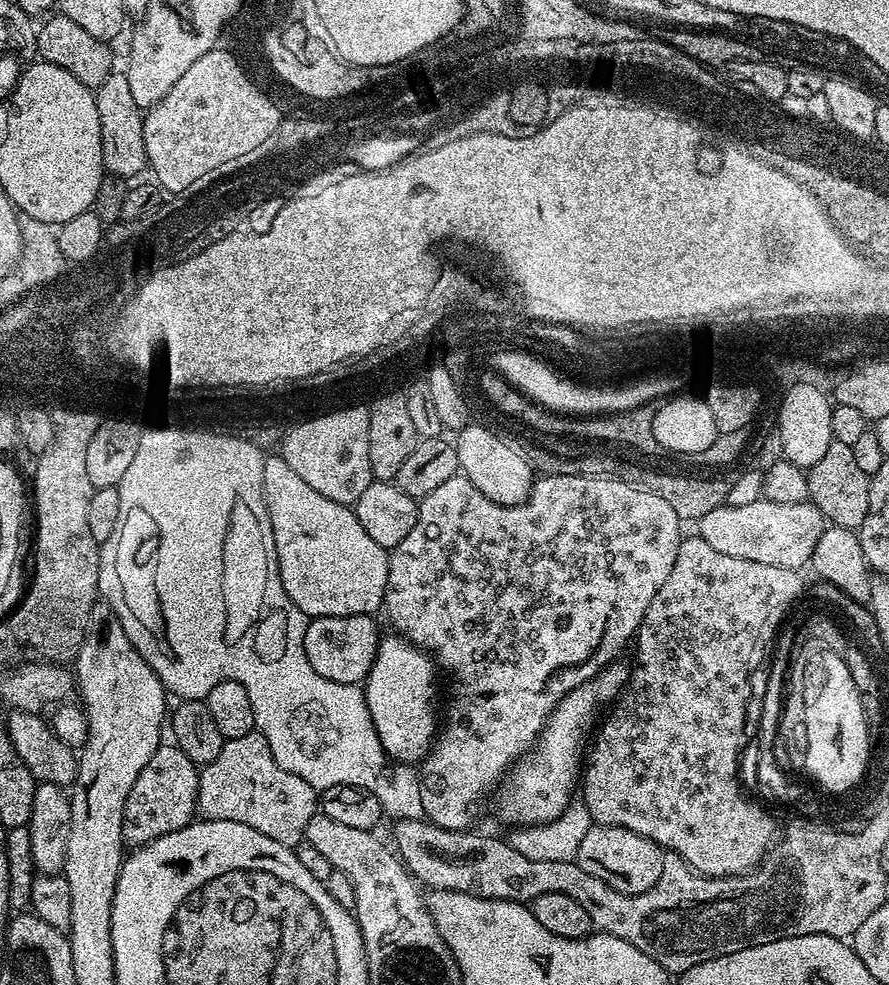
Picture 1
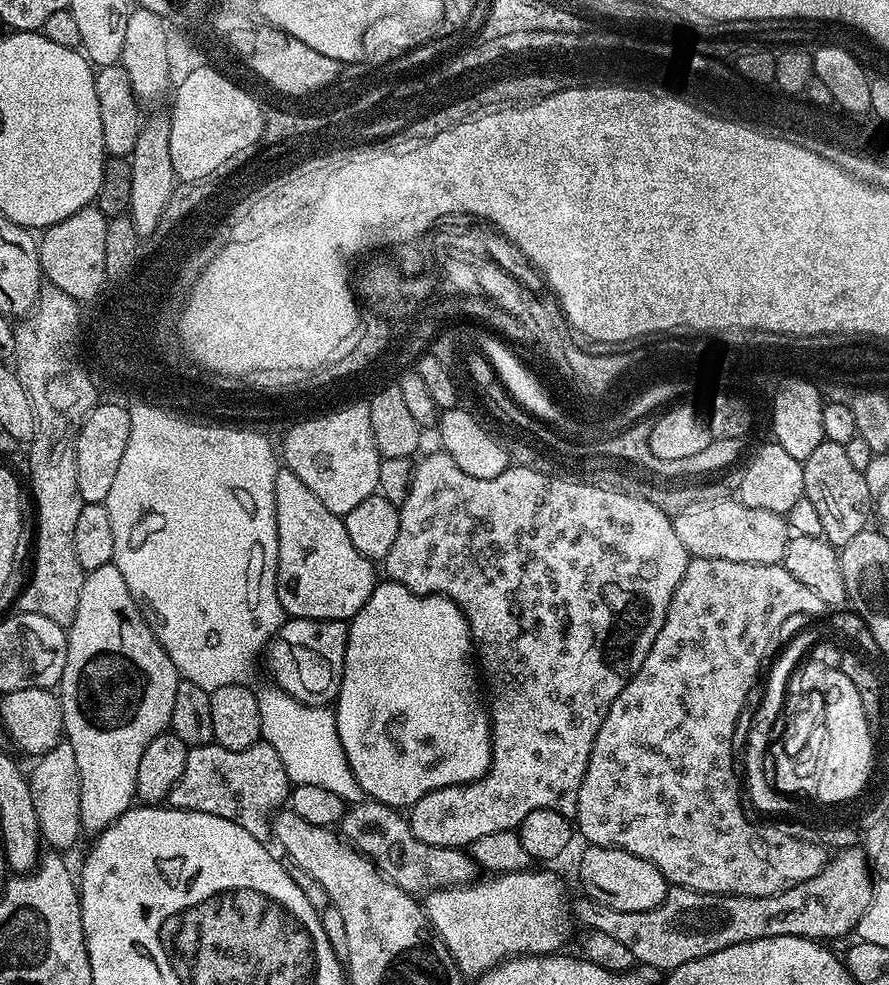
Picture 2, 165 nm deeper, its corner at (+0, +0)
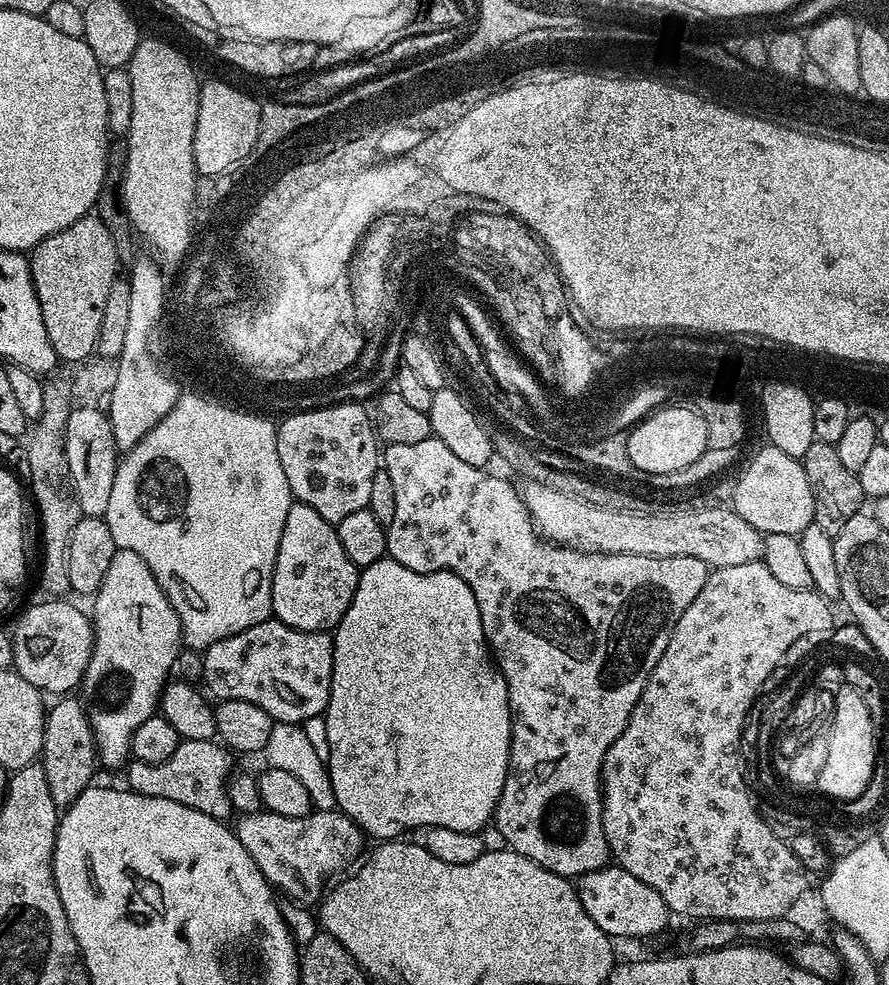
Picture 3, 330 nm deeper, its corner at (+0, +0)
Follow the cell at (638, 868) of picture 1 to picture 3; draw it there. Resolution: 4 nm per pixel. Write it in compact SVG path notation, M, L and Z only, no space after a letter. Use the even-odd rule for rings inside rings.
M605 866L587 872L575 881L576 893L580 895L582 906L586 906L586 914L598 922L598 926L608 936L656 936L668 924L670 913L666 902L662 902L662 894L654 890L654 886L646 886L642 878L634 878L625 868Z

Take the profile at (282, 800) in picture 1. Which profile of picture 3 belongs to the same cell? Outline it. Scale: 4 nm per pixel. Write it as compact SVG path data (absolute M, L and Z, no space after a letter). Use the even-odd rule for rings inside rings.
M181 739L178 750L174 750L166 762L147 764L133 759L127 765L127 787L150 798L170 798L170 802L182 802L182 806L190 806L190 810L202 810L202 814L210 814L210 818L227 821L228 815L234 812L228 797L228 782L234 772L232 759L233 753L215 739Z

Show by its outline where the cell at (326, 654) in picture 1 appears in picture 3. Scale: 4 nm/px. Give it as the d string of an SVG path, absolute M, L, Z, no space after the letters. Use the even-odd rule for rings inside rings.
M269 618L214 642L203 649L202 659L203 687L212 691L217 701L254 702L282 724L303 725L304 720L317 719L330 698L334 642L328 632L303 632Z

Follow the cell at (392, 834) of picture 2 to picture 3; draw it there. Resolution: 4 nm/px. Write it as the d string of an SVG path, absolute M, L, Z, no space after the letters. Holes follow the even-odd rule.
M261 810L245 812L239 819L234 824L238 842L246 846L246 854L254 858L258 870L262 870L273 889L280 891L281 888L288 892L284 894L290 894L291 899L309 906L321 899L319 888L324 876L332 876L335 872L347 873L361 859L360 851L366 843L366 837L358 825L339 810L313 810L302 818L286 818L282 814Z

